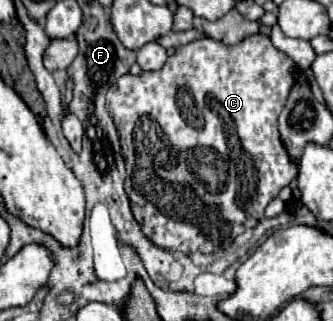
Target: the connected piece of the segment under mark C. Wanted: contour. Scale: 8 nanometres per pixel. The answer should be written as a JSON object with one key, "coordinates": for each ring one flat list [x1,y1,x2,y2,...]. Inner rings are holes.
{"coordinates":[[252,35,252,37,246,37,242,43,230,47,230,45,224,45,220,41,214,41,214,39,198,39,194,43,188,43,186,47,178,47,176,53,172,57,168,57,166,65,160,69,160,71,144,71,142,75,134,77,130,73,122,75,106,93,106,105,108,105,108,111,114,119,114,125,116,125,116,131,120,135,120,145,122,145,122,155,124,155,124,161,126,161,126,193,128,193,128,199,130,199,130,207,132,207,132,213,134,213,134,219,140,223,142,227,142,233,156,245,156,247,162,247,162,249,168,249,168,251,180,251,180,253,194,253,194,251,204,251,204,253,210,253,210,251,216,251,220,247,228,247,236,235,244,233,246,229,250,227,256,227,260,223,260,219,264,217,264,209,266,205,278,197,280,189,290,185,290,181,298,175,298,165,290,161,282,141,280,141,280,133,278,133,278,115,280,111,284,109,286,105,286,99,288,99,288,93,294,85,294,79,296,79,296,71,298,67,294,65,294,61,278,51,270,37,268,35],[198,113,202,115,204,119,204,127,198,129]]}

